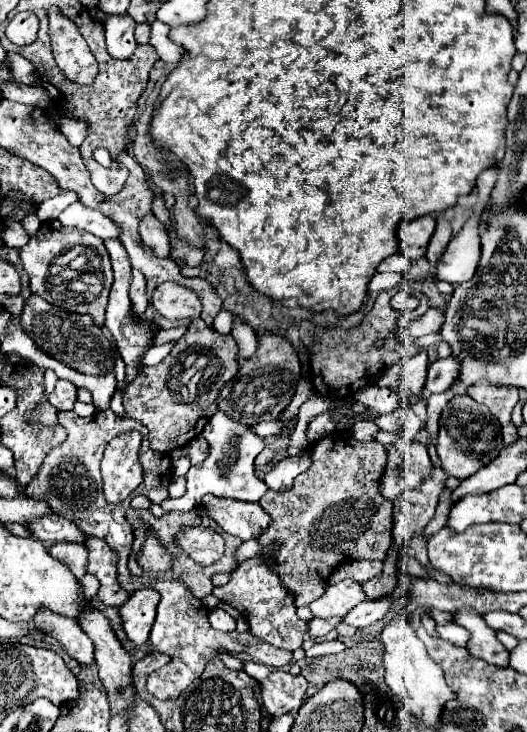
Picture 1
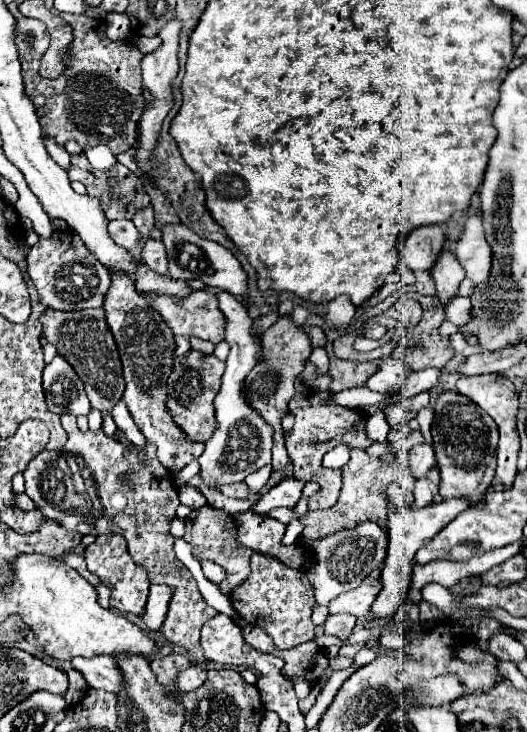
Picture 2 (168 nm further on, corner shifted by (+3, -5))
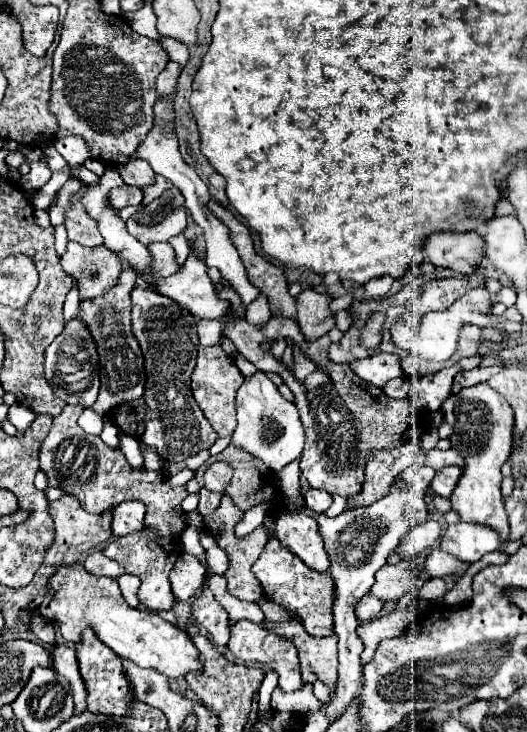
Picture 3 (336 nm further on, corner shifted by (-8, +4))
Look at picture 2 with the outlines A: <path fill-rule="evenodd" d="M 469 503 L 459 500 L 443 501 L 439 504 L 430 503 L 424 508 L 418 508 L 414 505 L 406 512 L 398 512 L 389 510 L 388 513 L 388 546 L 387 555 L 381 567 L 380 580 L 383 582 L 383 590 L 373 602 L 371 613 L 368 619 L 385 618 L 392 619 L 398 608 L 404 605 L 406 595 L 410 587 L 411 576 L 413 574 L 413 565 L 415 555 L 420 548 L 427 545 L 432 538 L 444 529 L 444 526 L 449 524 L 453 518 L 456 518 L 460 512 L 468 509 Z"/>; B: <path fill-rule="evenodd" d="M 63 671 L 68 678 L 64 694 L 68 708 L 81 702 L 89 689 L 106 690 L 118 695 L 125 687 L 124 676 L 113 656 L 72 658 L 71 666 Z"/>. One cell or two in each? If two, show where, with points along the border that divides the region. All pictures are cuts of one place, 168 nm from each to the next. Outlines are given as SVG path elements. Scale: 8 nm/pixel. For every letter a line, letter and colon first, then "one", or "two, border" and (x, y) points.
A: one
B: two, border (70, 666), (73, 666), (82, 674), (89, 688)

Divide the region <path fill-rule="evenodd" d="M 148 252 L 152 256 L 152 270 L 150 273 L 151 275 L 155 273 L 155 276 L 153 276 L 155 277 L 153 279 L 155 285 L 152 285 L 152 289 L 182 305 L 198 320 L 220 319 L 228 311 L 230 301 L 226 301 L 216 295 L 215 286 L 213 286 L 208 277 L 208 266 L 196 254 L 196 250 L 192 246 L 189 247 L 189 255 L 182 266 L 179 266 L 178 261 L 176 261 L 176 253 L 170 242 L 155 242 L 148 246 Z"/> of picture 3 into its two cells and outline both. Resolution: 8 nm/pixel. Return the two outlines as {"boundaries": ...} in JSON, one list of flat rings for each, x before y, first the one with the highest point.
{"boundaries":[[[155,242,148,246,148,252,152,256,151,275,155,273,155,279,168,277,173,275,180,269,178,261,176,261,176,253,171,247,170,242]],[[192,246,189,247,189,255,185,264,180,266,178,271,173,273,173,275,162,277,161,279,153,279,153,281,155,285,152,285,152,289,182,305,184,309,191,312,192,316,197,317,198,320,220,319,230,308,230,301,226,301,216,295,215,286,213,286,212,281,208,277,208,266,196,254,196,250]]]}

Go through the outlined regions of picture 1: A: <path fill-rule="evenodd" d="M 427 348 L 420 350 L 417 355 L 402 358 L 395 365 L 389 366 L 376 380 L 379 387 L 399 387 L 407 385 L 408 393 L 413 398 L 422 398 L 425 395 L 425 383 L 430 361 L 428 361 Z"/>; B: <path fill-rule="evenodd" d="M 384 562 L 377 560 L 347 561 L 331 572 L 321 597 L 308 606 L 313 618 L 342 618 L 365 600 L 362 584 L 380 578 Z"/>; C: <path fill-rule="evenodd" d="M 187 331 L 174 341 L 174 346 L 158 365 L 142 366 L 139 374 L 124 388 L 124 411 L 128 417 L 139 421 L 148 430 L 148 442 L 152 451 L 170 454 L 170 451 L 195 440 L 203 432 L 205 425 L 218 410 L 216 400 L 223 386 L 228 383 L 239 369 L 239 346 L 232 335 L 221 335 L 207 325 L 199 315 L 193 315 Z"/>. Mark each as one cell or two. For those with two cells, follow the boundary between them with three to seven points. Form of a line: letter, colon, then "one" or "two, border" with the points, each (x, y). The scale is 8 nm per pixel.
A: one
B: two, border (328, 584), (344, 578), (356, 580), (361, 584)
C: one

